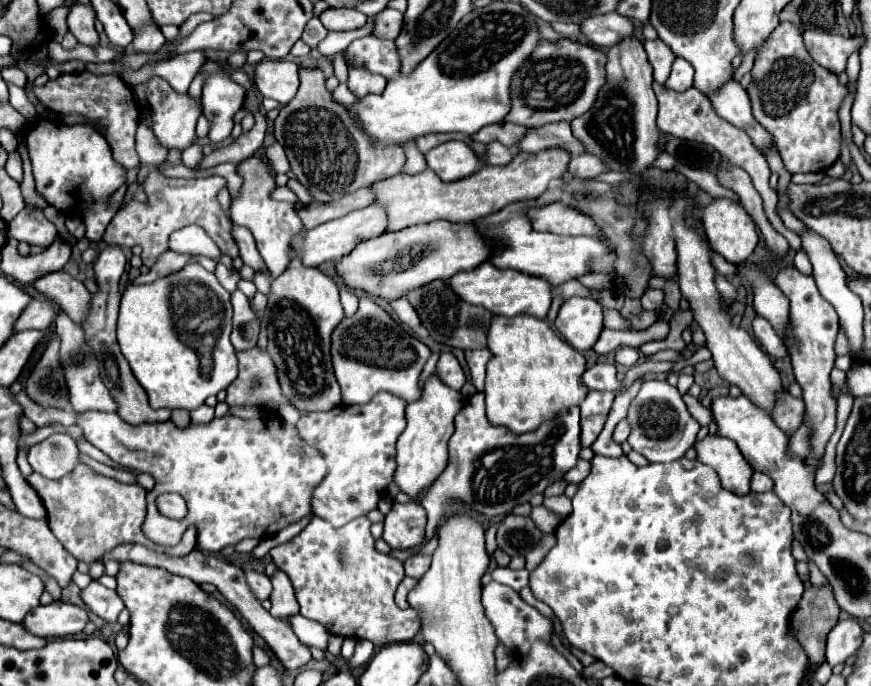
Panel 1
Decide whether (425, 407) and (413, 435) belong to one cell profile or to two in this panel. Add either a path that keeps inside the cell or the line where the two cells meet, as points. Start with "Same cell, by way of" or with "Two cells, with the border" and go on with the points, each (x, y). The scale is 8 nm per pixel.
Same cell, by way of (416, 421)

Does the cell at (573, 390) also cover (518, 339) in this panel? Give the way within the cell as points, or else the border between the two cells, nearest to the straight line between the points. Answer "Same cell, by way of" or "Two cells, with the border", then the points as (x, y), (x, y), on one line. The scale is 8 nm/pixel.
Same cell, by way of (518, 346)

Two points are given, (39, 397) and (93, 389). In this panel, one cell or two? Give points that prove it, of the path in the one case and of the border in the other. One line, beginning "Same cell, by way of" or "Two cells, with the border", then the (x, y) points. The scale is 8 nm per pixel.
Two cells, with the border (53, 333), (59, 334), (61, 338), (61, 348), (59, 351), (59, 355), (64, 372), (66, 373), (67, 387), (70, 389), (71, 409)

